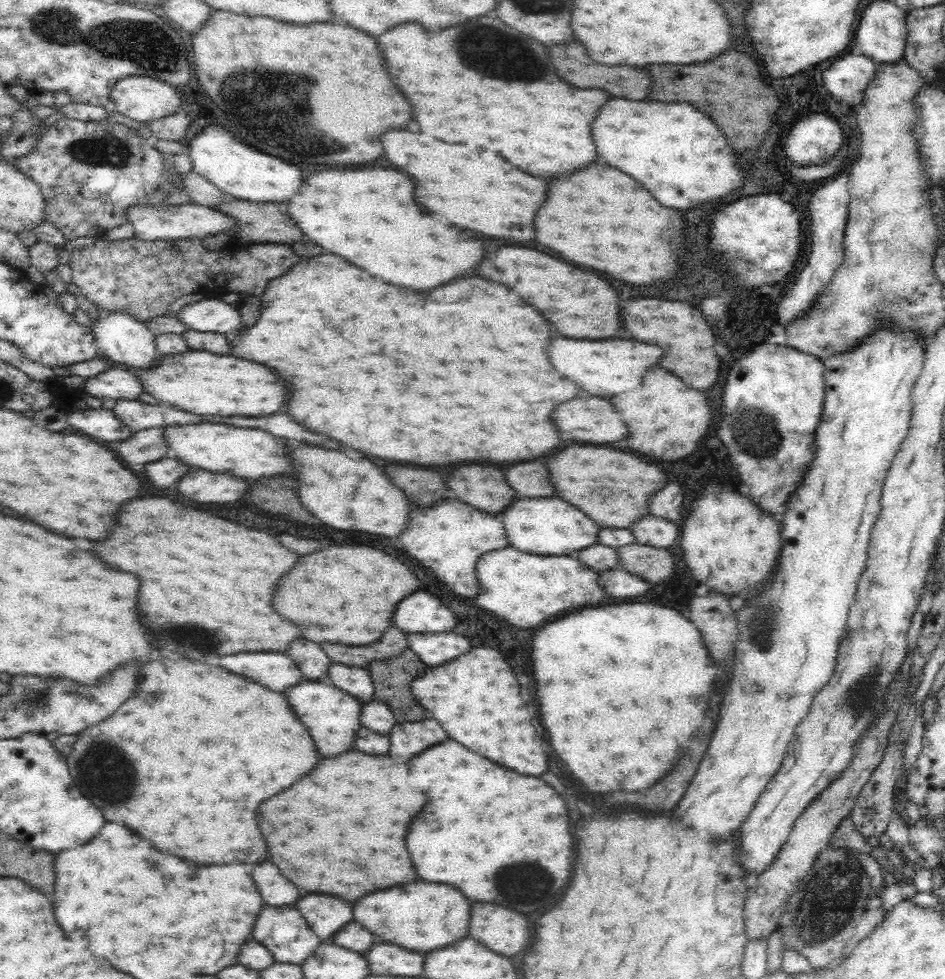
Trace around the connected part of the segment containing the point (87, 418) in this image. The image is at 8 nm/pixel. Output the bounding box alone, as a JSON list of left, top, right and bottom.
[67,409,131,442]

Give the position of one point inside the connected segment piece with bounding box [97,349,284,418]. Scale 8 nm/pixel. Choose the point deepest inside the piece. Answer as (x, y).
(197, 382)

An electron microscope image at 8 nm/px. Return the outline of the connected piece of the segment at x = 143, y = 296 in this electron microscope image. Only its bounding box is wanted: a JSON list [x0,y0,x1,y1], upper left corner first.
[67,235,301,322]

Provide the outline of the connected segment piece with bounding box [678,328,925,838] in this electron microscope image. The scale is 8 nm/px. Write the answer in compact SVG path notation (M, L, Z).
M882 328L878 332L874 332L872 336L864 338L864 342L846 354L838 354L838 356L830 356L827 362L824 362L825 373L825 393L821 406L820 420L815 428L813 438L813 453L811 461L805 468L805 473L801 478L801 483L787 496L784 501L784 512L782 516L778 516L780 527L780 554L777 555L776 563L773 564L768 578L760 581L757 586L755 595L750 595L744 599L742 607L736 612L737 629L739 632L734 660L734 672L732 672L732 684L730 684L730 692L724 700L724 710L720 712L720 720L718 720L718 730L710 742L710 748L706 750L706 756L700 764L700 770L696 774L696 778L692 780L688 792L684 794L680 806L678 806L678 816L680 816L680 824L682 826L696 826L696 828L708 828L712 834L716 834L716 838L729 835L732 831L740 828L746 820L754 803L758 800L760 794L767 784L772 780L776 771L780 768L782 761L786 758L786 751L791 742L794 731L800 722L806 718L810 705L814 698L828 685L828 681L833 675L833 666L837 655L837 648L842 637L847 633L848 616L850 608L855 602L856 592L859 586L859 579L862 577L867 566L869 546L871 542L872 528L878 520L881 510L881 496L883 493L883 484L894 460L896 453L900 450L903 440L906 438L909 429L909 418L911 417L911 394L918 375L923 370L925 362L925 353L919 340L915 338L912 331L899 332L899 330L889 330Z

